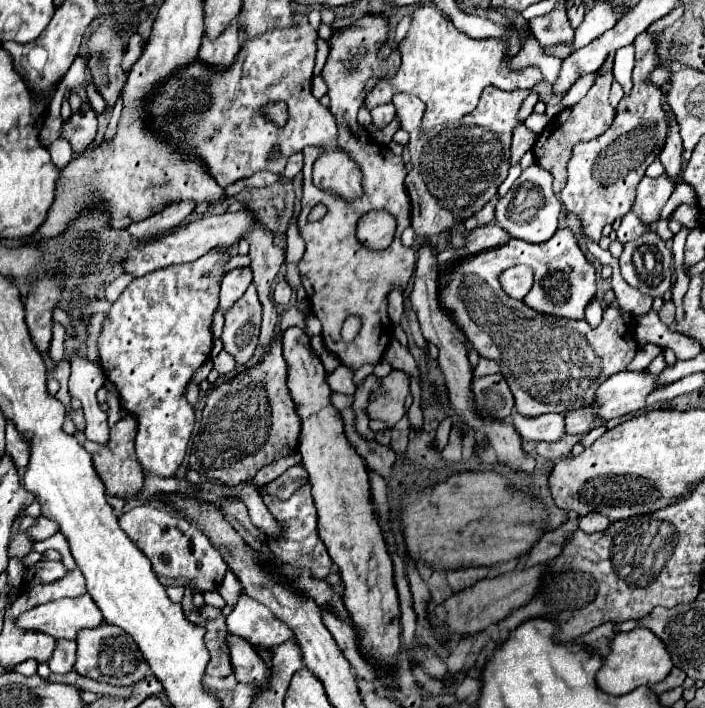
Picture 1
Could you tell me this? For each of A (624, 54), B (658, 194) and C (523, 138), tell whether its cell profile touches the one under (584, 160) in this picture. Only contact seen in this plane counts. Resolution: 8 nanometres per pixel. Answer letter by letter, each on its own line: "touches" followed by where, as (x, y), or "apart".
A: touches (632, 70)
B: touches (636, 192)
C: apart

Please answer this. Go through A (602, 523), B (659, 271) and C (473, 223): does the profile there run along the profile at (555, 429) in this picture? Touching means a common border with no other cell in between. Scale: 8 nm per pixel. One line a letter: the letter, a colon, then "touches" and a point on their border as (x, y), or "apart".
A: apart
B: apart
C: apart

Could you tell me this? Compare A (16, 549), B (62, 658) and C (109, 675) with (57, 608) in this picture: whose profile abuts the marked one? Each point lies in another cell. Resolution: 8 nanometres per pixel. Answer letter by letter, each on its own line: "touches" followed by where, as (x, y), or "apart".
A: apart
B: touches (66, 639)
C: touches (88, 628)

